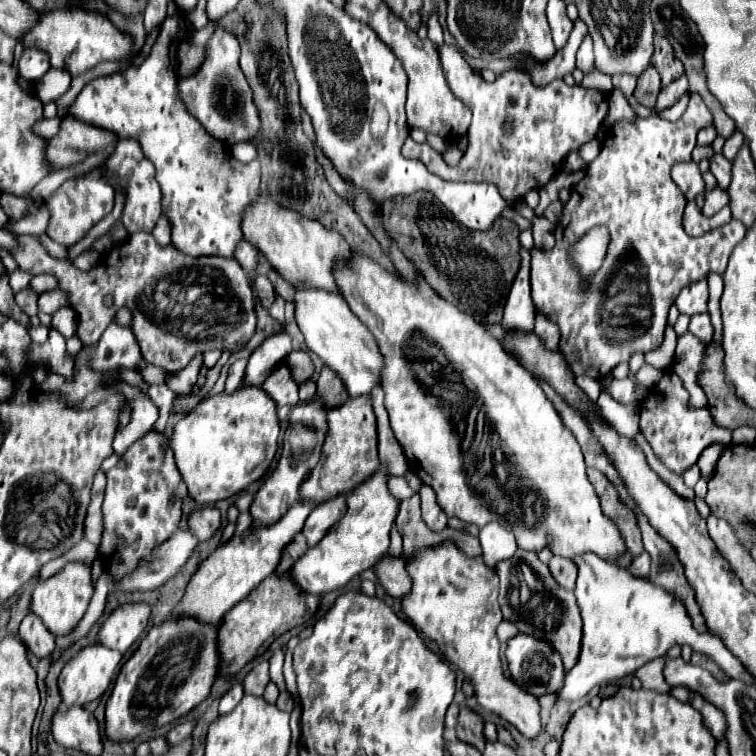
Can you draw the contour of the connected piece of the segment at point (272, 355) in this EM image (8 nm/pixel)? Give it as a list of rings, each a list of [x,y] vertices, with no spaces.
[[[278,331],[276,335],[268,337],[262,345],[258,345],[252,351],[246,367],[244,385],[256,385],[256,387],[262,385],[266,375],[270,375],[272,369],[280,365],[290,351],[292,351],[292,341],[286,331]]]

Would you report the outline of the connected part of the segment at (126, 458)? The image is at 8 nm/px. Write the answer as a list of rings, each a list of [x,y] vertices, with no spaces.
[[[146,433],[142,439],[138,439],[136,443],[130,445],[130,449],[122,455],[120,463],[122,465],[116,465],[114,469],[110,469],[106,473],[106,497],[102,503],[104,529],[102,529],[102,543],[100,543],[100,559],[102,559],[102,565],[108,573],[108,577],[114,583],[122,581],[130,573],[134,573],[140,563],[152,561],[154,547],[158,547],[166,539],[170,539],[182,519],[182,503],[178,503],[178,495],[176,495],[176,489],[178,489],[182,477],[176,467],[174,453],[168,445],[168,439],[164,439],[164,435]]]

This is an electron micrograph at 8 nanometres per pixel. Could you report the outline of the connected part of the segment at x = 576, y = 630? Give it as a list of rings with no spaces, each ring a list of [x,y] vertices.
[[[518,549],[512,559],[498,563],[496,573],[500,577],[500,607],[504,619],[512,621],[520,633],[548,641],[560,653],[564,669],[572,669],[578,661],[582,641],[582,621],[574,593],[562,589],[548,567],[538,561],[536,553],[524,549]]]

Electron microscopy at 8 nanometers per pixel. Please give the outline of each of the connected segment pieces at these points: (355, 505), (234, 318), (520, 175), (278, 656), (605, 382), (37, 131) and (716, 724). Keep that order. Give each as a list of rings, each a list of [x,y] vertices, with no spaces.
[[[378,467],[378,471],[370,477],[370,481],[364,481],[360,489],[354,489],[350,495],[346,495],[348,511],[346,515],[330,527],[326,537],[316,545],[310,547],[302,559],[298,559],[290,571],[290,577],[306,591],[314,595],[324,595],[334,589],[344,587],[350,579],[358,577],[362,571],[370,569],[384,557],[384,553],[390,547],[390,533],[396,521],[396,509],[398,499],[388,491],[388,469]]]
[[[136,233],[130,235],[128,243],[116,245],[106,259],[96,263],[90,271],[80,271],[72,263],[52,259],[44,247],[36,241],[34,235],[20,235],[20,249],[16,249],[12,255],[16,257],[16,263],[32,271],[34,275],[38,273],[52,273],[58,277],[60,287],[70,293],[70,303],[72,309],[76,311],[78,317],[78,339],[82,345],[94,347],[100,339],[100,335],[106,331],[106,327],[114,321],[118,309],[126,307],[132,313],[132,333],[136,335],[136,341],[140,345],[142,357],[152,363],[162,367],[168,373],[176,373],[184,369],[198,353],[210,351],[210,349],[220,349],[224,351],[238,351],[240,347],[250,341],[256,329],[256,311],[254,311],[254,293],[250,287],[250,281],[246,273],[242,271],[240,263],[234,257],[188,257],[180,253],[174,245],[160,247],[152,233]]]
[[[454,45],[438,47],[446,81],[452,93],[472,111],[472,123],[468,127],[468,147],[460,161],[460,167],[445,163],[440,153],[428,143],[406,139],[402,145],[404,157],[424,161],[428,170],[442,179],[469,180],[469,171],[476,171],[488,183],[498,185],[500,195],[506,201],[516,203],[532,189],[542,189],[558,171],[564,157],[570,151],[578,151],[580,145],[592,141],[600,129],[600,123],[608,111],[608,97],[600,91],[586,89],[582,85],[568,87],[562,79],[536,87],[528,73],[506,71],[496,81],[486,83]]]
[[[276,651],[270,659],[270,677],[276,683],[280,691],[284,691],[284,675],[282,675],[282,663],[284,663],[284,651]]]
[[[630,377],[616,381],[616,379],[600,379],[600,389],[604,393],[608,393],[614,401],[628,405],[628,403],[636,403],[636,385]]]
[[[56,117],[54,119],[42,119],[42,121],[34,123],[32,131],[34,131],[34,135],[38,135],[42,139],[48,139],[48,137],[52,137],[56,133],[58,125],[60,125],[60,119],[56,119]]]
[[[692,693],[688,703],[690,703],[696,711],[700,711],[702,721],[704,721],[704,727],[706,727],[716,739],[722,739],[722,737],[724,737],[724,731],[726,731],[726,721],[724,721],[722,711],[716,709],[712,703],[708,703],[708,701],[706,701],[704,697],[700,697],[698,693]]]

